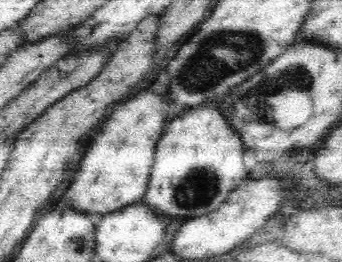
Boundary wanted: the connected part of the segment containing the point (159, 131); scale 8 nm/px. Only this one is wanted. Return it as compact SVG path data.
M141 92L133 100L113 108L65 194L71 206L97 219L124 206L141 202L149 184L155 148L163 136L165 124L168 124L167 114L173 103L167 94Z

